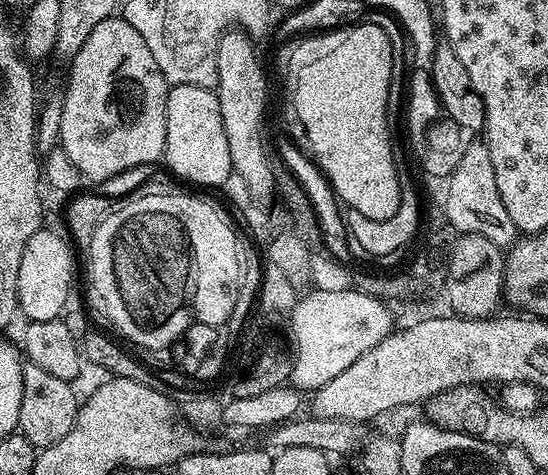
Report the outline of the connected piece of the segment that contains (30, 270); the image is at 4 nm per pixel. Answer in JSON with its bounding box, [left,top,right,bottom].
[17,227,75,321]

